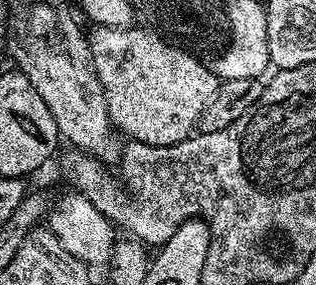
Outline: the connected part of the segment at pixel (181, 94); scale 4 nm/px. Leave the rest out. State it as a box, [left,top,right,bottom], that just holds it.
[89,25,221,147]

